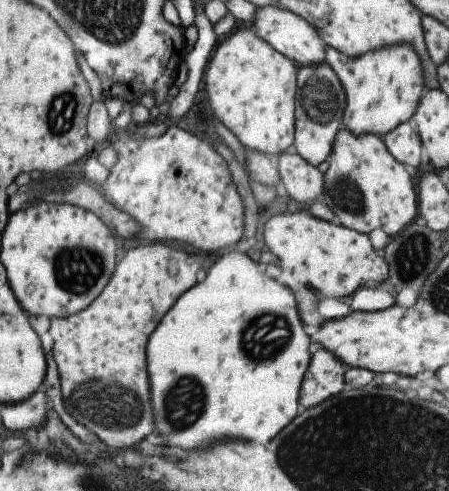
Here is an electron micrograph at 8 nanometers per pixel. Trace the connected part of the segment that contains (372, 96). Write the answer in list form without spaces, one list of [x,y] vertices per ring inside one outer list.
[[[407,43],[369,51],[355,58],[346,57],[328,46],[325,49],[325,62],[344,91],[342,127],[345,130],[353,135],[373,135],[377,138],[411,120],[425,88],[421,61]]]

